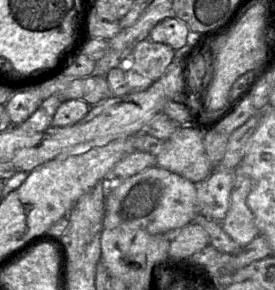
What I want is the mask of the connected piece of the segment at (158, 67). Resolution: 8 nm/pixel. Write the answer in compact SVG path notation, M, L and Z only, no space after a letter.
M144 39L133 48L130 60L124 65L124 71L131 68L152 81L156 81L175 59L175 53L176 51L169 45Z

